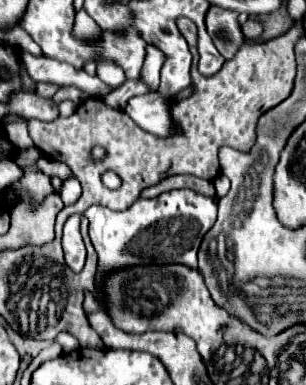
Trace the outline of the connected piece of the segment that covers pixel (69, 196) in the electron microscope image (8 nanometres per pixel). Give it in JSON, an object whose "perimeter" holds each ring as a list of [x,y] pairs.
{"perimeter":[[[70,178],[62,184],[62,190],[60,190],[60,198],[64,200],[64,204],[74,204],[78,198],[80,198],[80,182],[76,178]]]}

